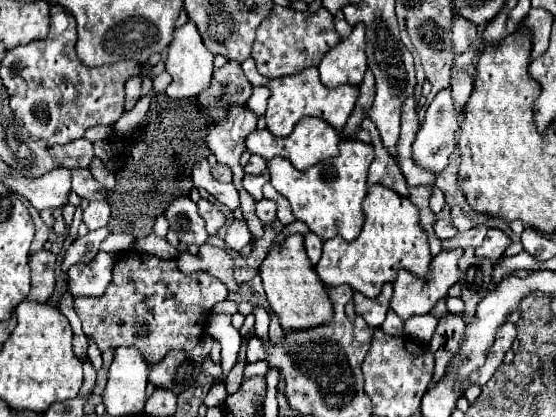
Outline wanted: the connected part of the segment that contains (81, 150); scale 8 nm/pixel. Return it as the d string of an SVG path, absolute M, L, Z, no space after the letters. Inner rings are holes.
M78 139L78 141L70 141L70 145L54 145L54 159L62 165L62 167L88 167L88 163L94 157L92 151L92 143L88 139Z

